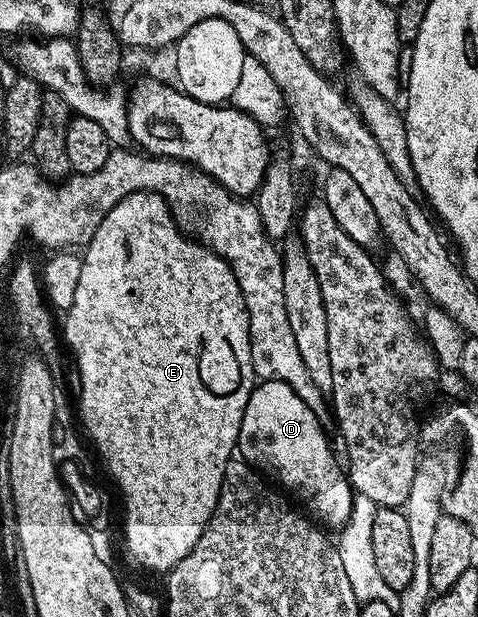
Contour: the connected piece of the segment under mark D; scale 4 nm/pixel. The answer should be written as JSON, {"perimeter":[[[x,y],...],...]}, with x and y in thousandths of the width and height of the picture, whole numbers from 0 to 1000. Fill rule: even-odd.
{"perimeter":[[[582,614],[540,619],[521,639],[517,663],[508,663],[496,731],[523,757],[544,760],[556,771],[573,770],[607,804],[623,802],[646,820],[649,836],[665,835],[655,838],[682,856],[711,857],[726,844],[743,797],[715,752],[688,739],[688,718],[663,679],[665,668],[649,663],[609,624]]]}

